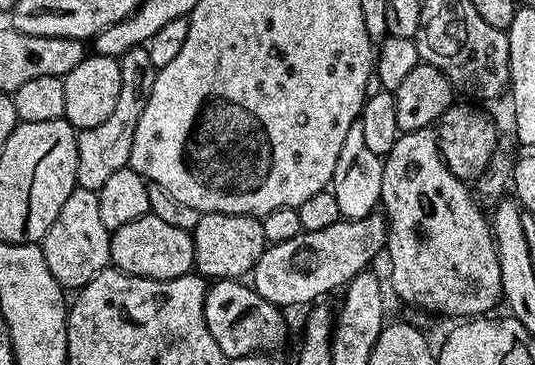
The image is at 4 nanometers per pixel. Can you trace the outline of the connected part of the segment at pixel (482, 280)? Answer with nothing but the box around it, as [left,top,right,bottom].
[381,127,502,318]

